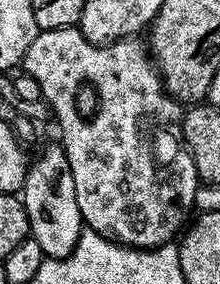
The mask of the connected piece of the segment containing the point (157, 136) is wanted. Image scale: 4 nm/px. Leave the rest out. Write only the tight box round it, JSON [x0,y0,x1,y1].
[22,26,202,250]

